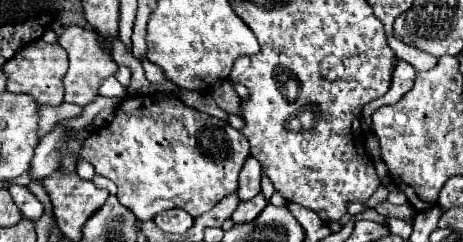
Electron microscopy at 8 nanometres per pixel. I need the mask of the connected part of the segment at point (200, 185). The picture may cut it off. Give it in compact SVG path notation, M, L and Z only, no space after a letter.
M129 96L117 106L113 122L99 128L97 134L93 132L83 142L81 158L93 164L95 174L105 176L117 184L117 200L127 206L141 222L169 208L183 208L193 218L197 218L237 190L239 172L249 158L249 142L227 122L203 114L195 108L187 108L179 100L161 100L149 108L143 98Z

